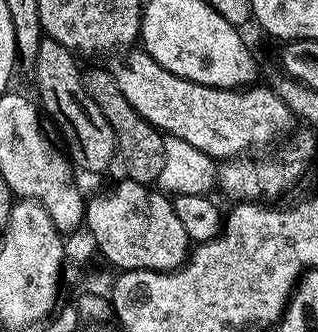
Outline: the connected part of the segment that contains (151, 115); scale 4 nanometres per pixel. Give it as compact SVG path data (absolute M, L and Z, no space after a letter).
M146 50L135 51L116 55L116 60L109 64L117 86L127 94L129 106L160 132L197 146L213 161L242 157L246 148L263 148L290 130L293 115L274 87L214 88L198 84L165 70Z

